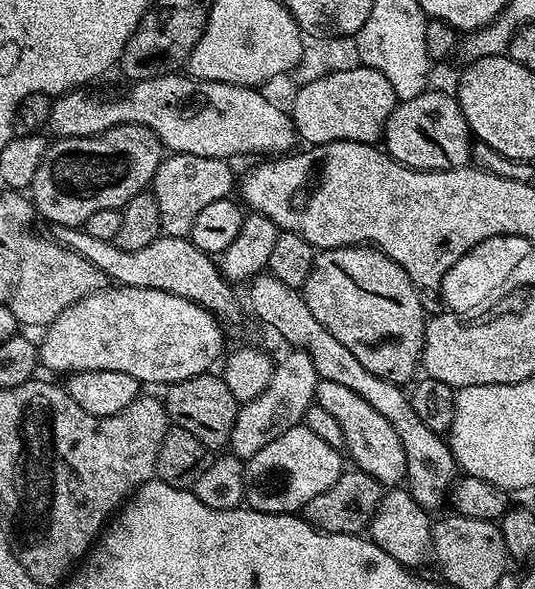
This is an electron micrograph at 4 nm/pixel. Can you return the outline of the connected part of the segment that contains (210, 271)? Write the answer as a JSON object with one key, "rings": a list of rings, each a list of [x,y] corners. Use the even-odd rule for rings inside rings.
{"rings":[[[56,227],[53,239],[63,244],[69,250],[81,254],[97,270],[103,272],[108,281],[124,288],[152,288],[165,290],[177,298],[187,298],[189,302],[197,302],[202,308],[208,308],[220,321],[228,325],[235,324],[243,316],[243,308],[235,297],[232,281],[226,280],[220,265],[215,264],[208,253],[197,250],[197,246],[185,236],[168,236],[161,234],[145,250],[121,250],[110,240],[93,238],[86,227],[65,228]]]}

